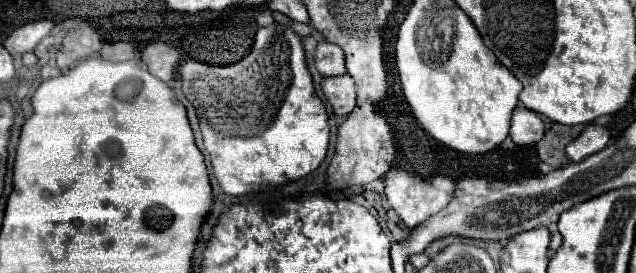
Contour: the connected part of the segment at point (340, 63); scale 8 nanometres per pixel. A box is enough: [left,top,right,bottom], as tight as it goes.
[316,42,344,76]

